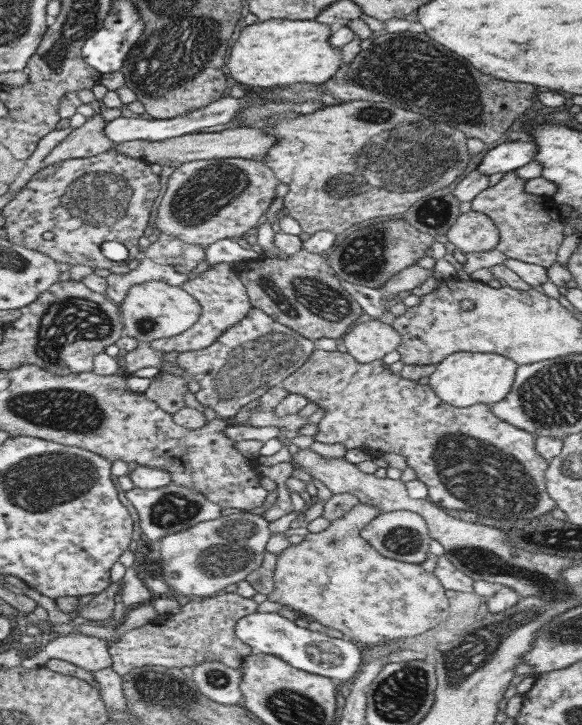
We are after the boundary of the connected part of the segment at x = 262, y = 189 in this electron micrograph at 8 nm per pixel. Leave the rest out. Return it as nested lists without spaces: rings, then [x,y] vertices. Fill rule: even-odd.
[[[218,158],[218,159],[200,159],[190,162],[185,162],[177,166],[177,168],[172,168],[172,174],[167,178],[165,184],[166,191],[164,196],[160,199],[160,209],[158,210],[158,218],[156,218],[156,231],[160,233],[168,233],[170,235],[176,236],[176,238],[188,242],[190,244],[198,244],[208,246],[214,242],[218,242],[220,239],[234,239],[239,236],[248,235],[248,230],[258,226],[260,218],[266,214],[269,209],[270,204],[277,196],[276,186],[280,184],[278,177],[274,174],[274,171],[270,167],[266,166],[264,162],[258,162],[250,160],[248,158]]]

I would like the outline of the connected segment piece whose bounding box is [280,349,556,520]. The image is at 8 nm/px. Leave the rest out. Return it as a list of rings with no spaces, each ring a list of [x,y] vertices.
[[[322,349],[314,350],[300,368],[280,382],[280,386],[289,393],[308,397],[310,402],[314,401],[326,411],[318,424],[320,433],[312,436],[312,440],[344,444],[347,450],[366,450],[378,459],[386,453],[406,457],[408,467],[416,471],[416,479],[427,487],[427,499],[447,511],[466,510],[498,520],[530,520],[548,515],[556,504],[547,492],[545,473],[549,462],[535,449],[536,436],[496,417],[489,404],[458,408],[442,401],[429,384],[422,385],[393,373],[382,359],[362,364],[348,352]]]

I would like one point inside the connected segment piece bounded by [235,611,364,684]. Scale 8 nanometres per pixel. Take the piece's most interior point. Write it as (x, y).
(303, 648)

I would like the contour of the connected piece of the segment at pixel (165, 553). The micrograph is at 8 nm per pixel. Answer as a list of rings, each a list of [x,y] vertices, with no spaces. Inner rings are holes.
[[[238,511],[164,536],[152,547],[155,553],[162,554],[162,574],[169,587],[164,596],[181,602],[213,597],[223,592],[228,584],[244,580],[250,572],[262,567],[267,542],[271,537],[268,523],[262,515]]]

